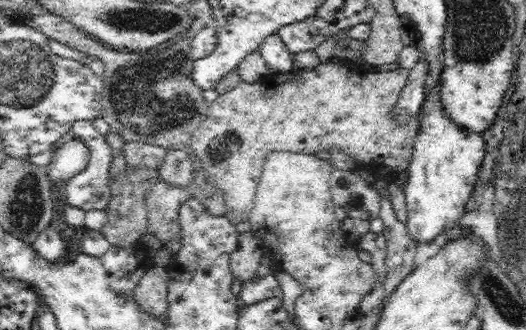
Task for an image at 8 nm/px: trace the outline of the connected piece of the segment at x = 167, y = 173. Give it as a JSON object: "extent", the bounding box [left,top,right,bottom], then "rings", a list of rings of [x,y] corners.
{"extent":[158,149,199,188],"rings":[[[167,149],[158,171],[160,179],[178,188],[189,186],[194,180],[194,174],[199,172],[192,165],[192,159],[188,157],[188,153],[180,149]]]}

